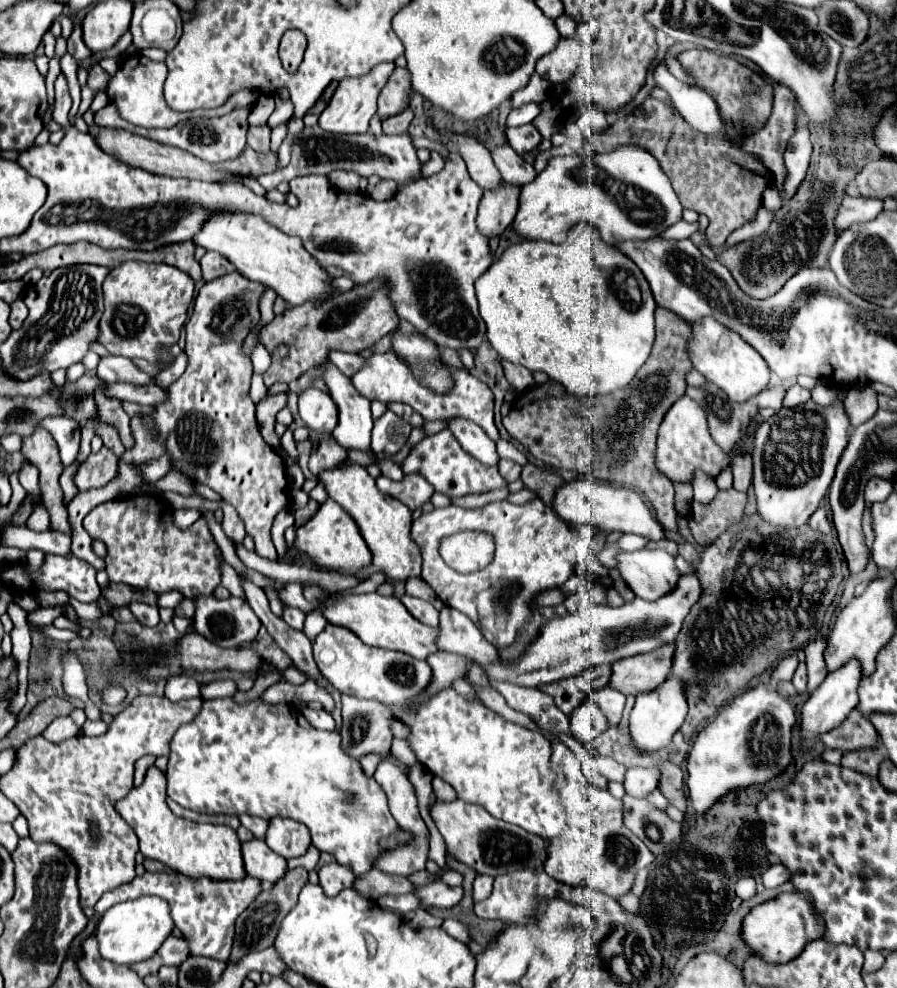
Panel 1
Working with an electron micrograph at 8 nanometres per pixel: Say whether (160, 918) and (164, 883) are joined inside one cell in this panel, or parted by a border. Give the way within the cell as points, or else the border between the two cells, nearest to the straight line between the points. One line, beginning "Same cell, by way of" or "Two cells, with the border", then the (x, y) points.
Two cells, with the border (98, 922), (109, 908), (123, 902), (136, 900), (141, 896), (151, 895), (158, 896), (169, 904), (174, 928)

